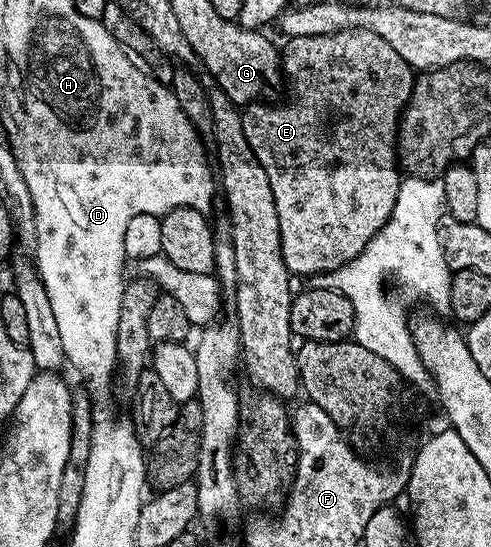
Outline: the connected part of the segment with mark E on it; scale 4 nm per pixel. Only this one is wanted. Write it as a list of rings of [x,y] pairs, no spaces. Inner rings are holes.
[[[344,29],[330,36],[294,37],[289,39],[286,44],[288,45],[283,45],[282,48],[282,72],[287,79],[288,76],[292,79],[290,100],[286,105],[280,104],[274,108],[267,108],[267,103],[264,102],[249,104],[241,111],[240,117],[242,118],[242,130],[246,134],[246,142],[250,143],[251,150],[254,151],[255,157],[262,164],[262,168],[270,180],[274,204],[276,204],[276,212],[278,212],[278,226],[281,228],[282,258],[285,259],[288,271],[293,277],[309,278],[320,272],[330,272],[350,263],[390,218],[402,179],[402,169],[398,163],[400,117],[404,107],[408,105],[412,88],[416,85],[416,76],[414,69],[390,46],[390,43],[386,42],[385,38],[380,38],[378,34],[372,33],[370,29]],[[324,112],[336,112],[336,125],[333,126],[329,136],[319,136]]]

